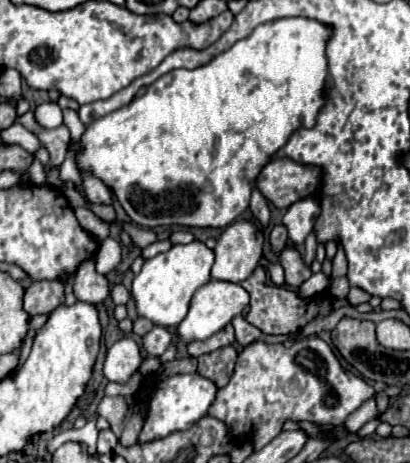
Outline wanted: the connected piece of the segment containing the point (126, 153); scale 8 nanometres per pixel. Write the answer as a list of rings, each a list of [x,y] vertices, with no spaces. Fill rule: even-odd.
[[[275,19],[269,23],[263,23],[257,27],[251,35],[245,39],[239,39],[229,49],[221,51],[207,63],[195,69],[177,69],[169,71],[169,75],[163,75],[155,83],[147,87],[147,91],[133,99],[123,109],[117,109],[91,125],[87,125],[81,141],[71,141],[71,147],[77,153],[77,167],[87,169],[95,173],[95,177],[103,179],[109,189],[117,195],[121,207],[131,217],[133,223],[141,227],[169,227],[169,225],[183,225],[183,227],[227,227],[233,223],[247,207],[251,199],[251,191],[257,183],[257,175],[261,173],[261,167],[271,161],[271,157],[289,141],[289,135],[297,131],[297,127],[313,127],[317,123],[317,111],[321,111],[321,87],[325,87],[325,79],[329,79],[329,65],[325,59],[325,39],[329,39],[329,27],[321,27],[321,23],[313,23],[313,19]]]

